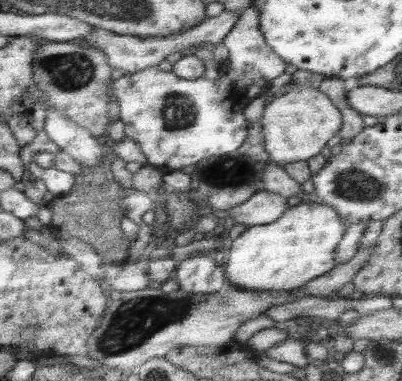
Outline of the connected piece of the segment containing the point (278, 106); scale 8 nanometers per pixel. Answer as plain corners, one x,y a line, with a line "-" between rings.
310,86
288,88
275,96
265,106
260,121
270,162
282,165
307,161
316,156
318,152
322,152
326,142
343,127
342,116
332,104
332,99
319,88

